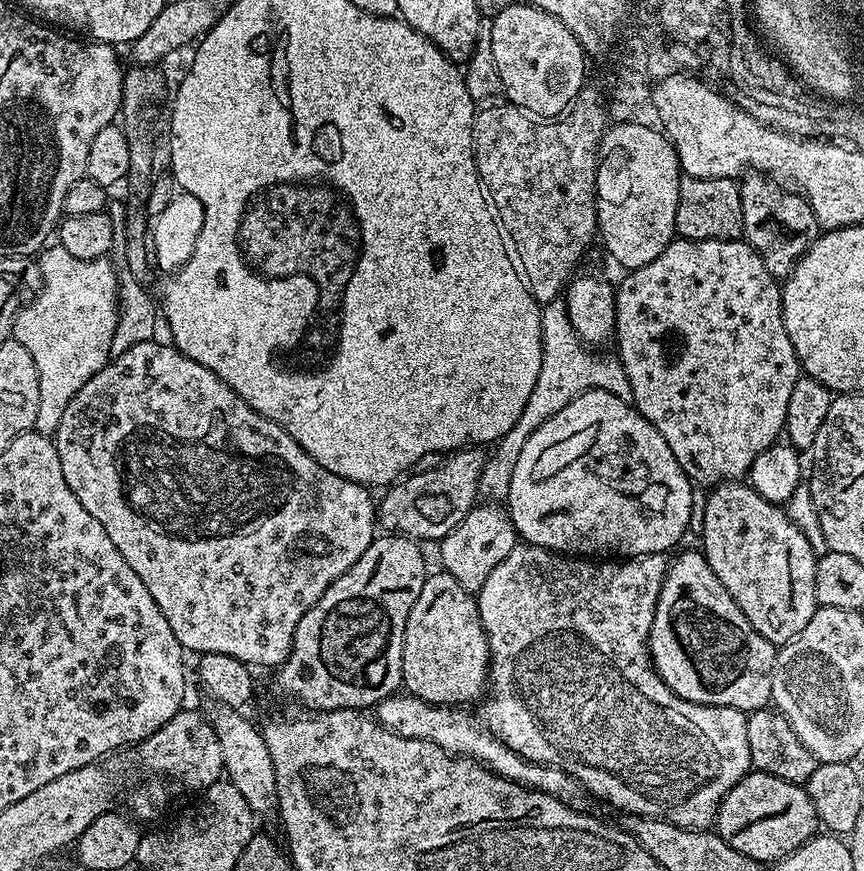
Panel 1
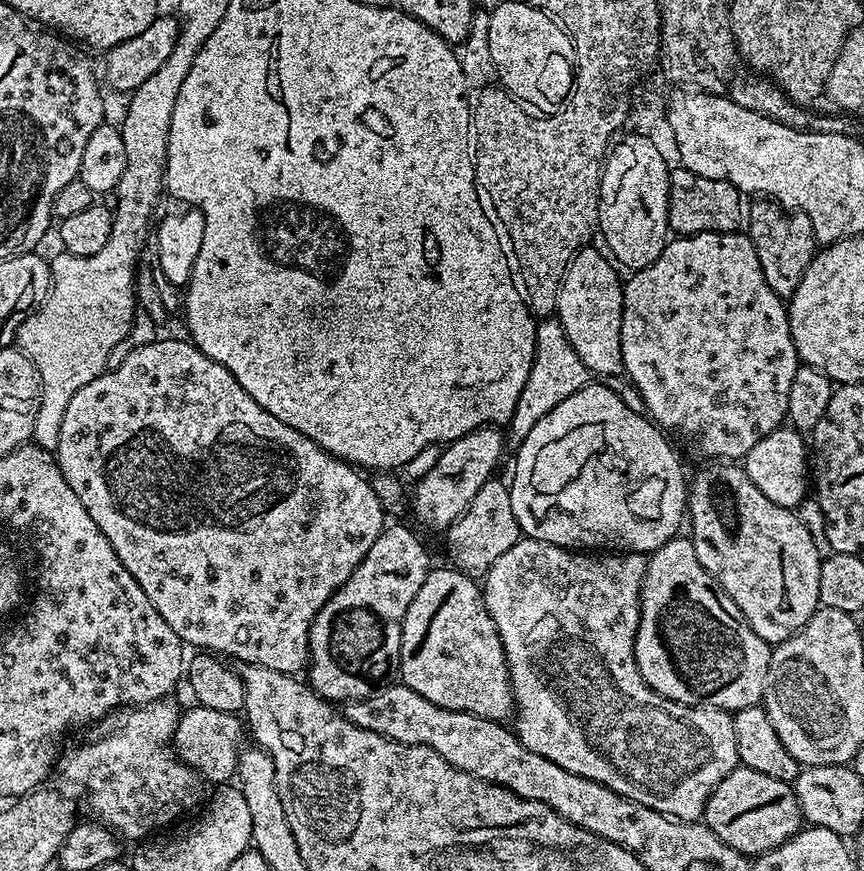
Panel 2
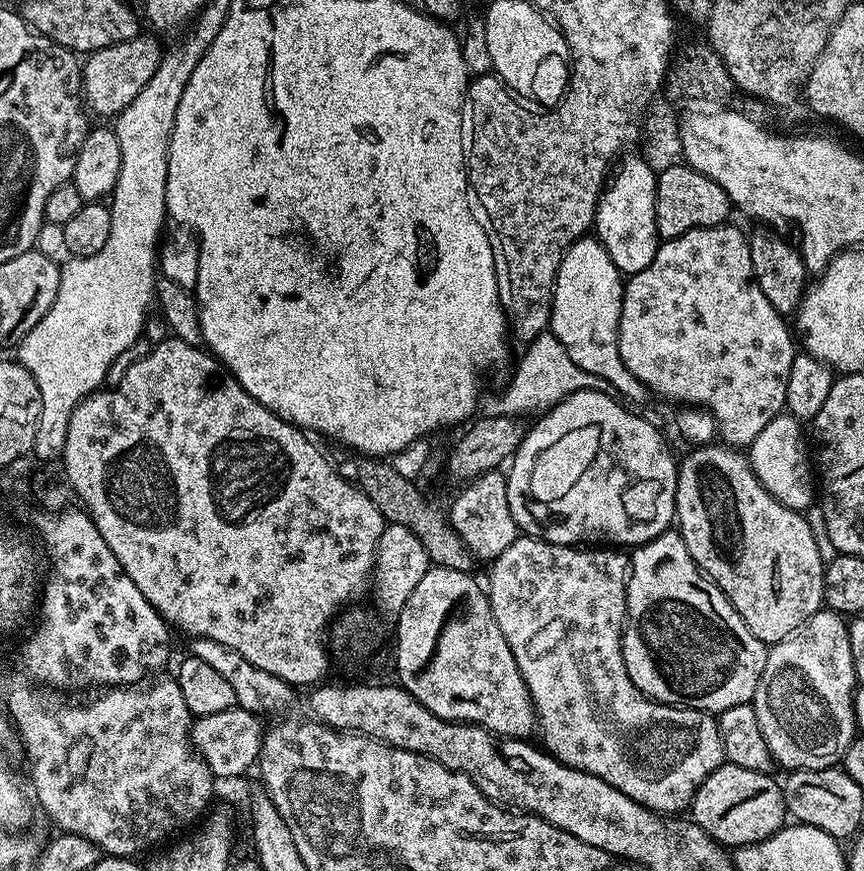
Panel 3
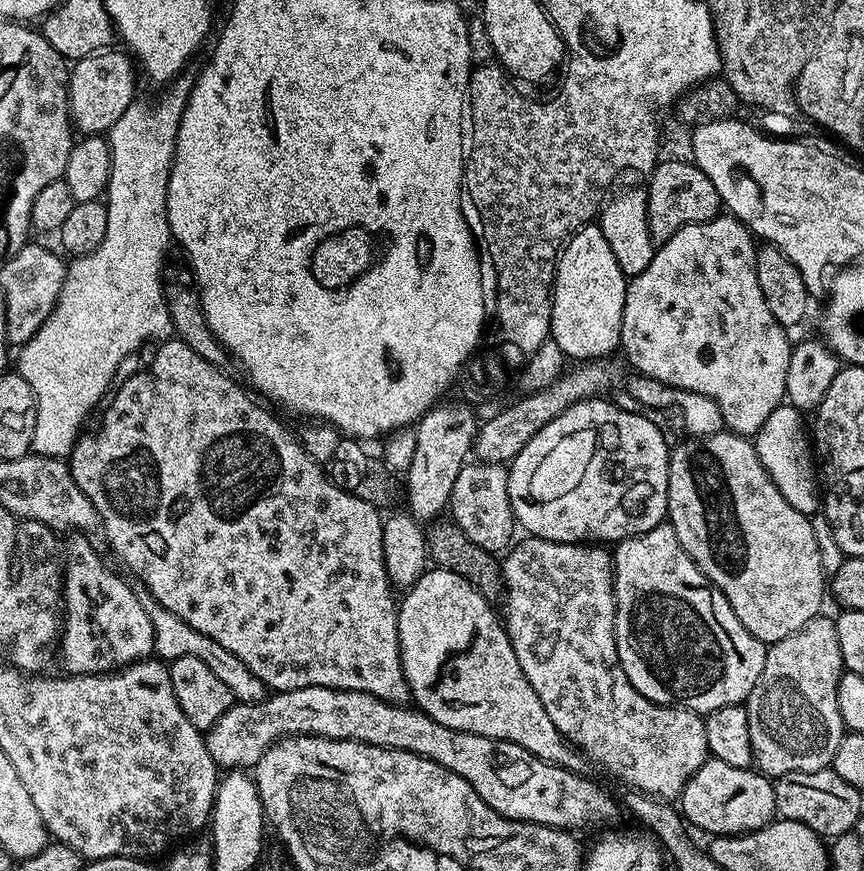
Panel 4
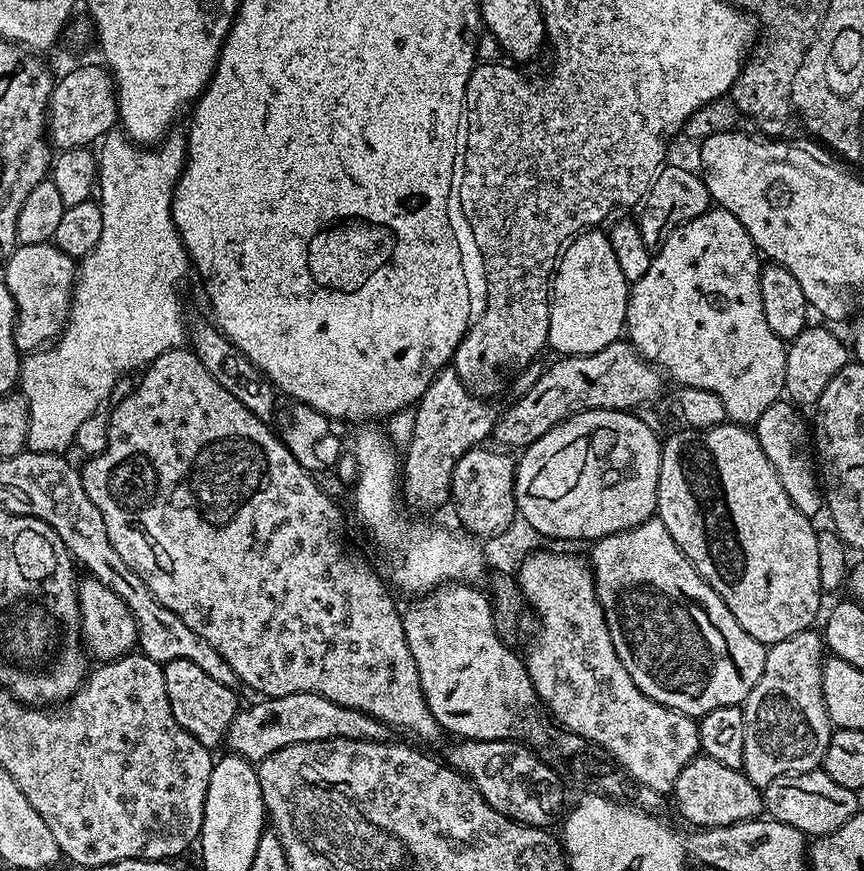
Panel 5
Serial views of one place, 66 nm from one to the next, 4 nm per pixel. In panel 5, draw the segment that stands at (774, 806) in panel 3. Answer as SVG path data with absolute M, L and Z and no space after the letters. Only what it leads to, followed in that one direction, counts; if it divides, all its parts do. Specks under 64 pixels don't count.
M698 754L684 767L682 774L678 774L674 804L690 823L696 824L692 826L717 828L737 824L739 820L757 819L762 812L762 792L748 781L741 769L722 766L722 762Z

